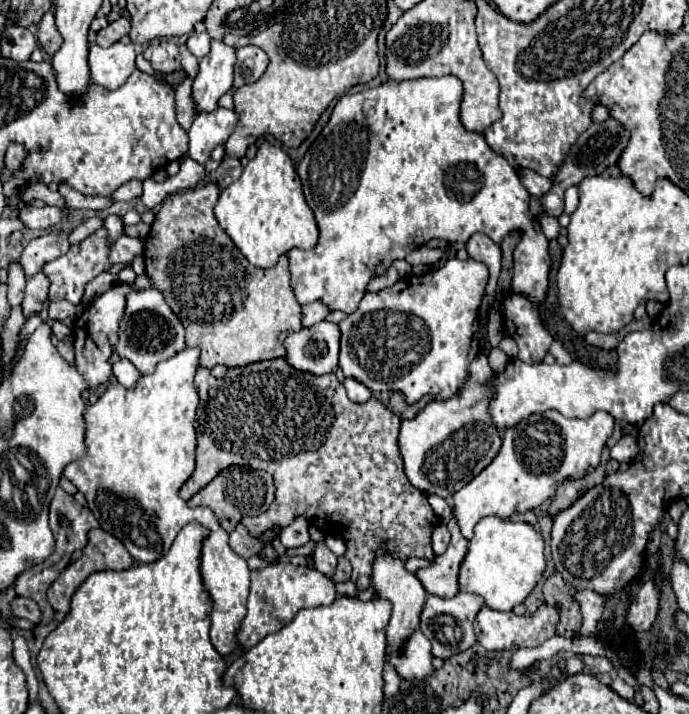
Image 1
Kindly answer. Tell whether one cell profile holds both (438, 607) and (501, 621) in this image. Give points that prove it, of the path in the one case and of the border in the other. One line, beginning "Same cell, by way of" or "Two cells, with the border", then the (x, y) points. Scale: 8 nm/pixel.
Two cells, with the border (476, 643), (473, 622), (479, 610), (485, 605)

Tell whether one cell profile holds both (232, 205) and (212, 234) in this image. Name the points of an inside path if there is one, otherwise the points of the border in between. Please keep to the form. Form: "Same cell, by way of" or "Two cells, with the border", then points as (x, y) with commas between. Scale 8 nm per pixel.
Two cells, with the border (221, 190), (214, 209), (215, 216), (221, 228), (233, 241), (233, 244), (239, 248), (245, 255), (245, 258), (256, 268)

